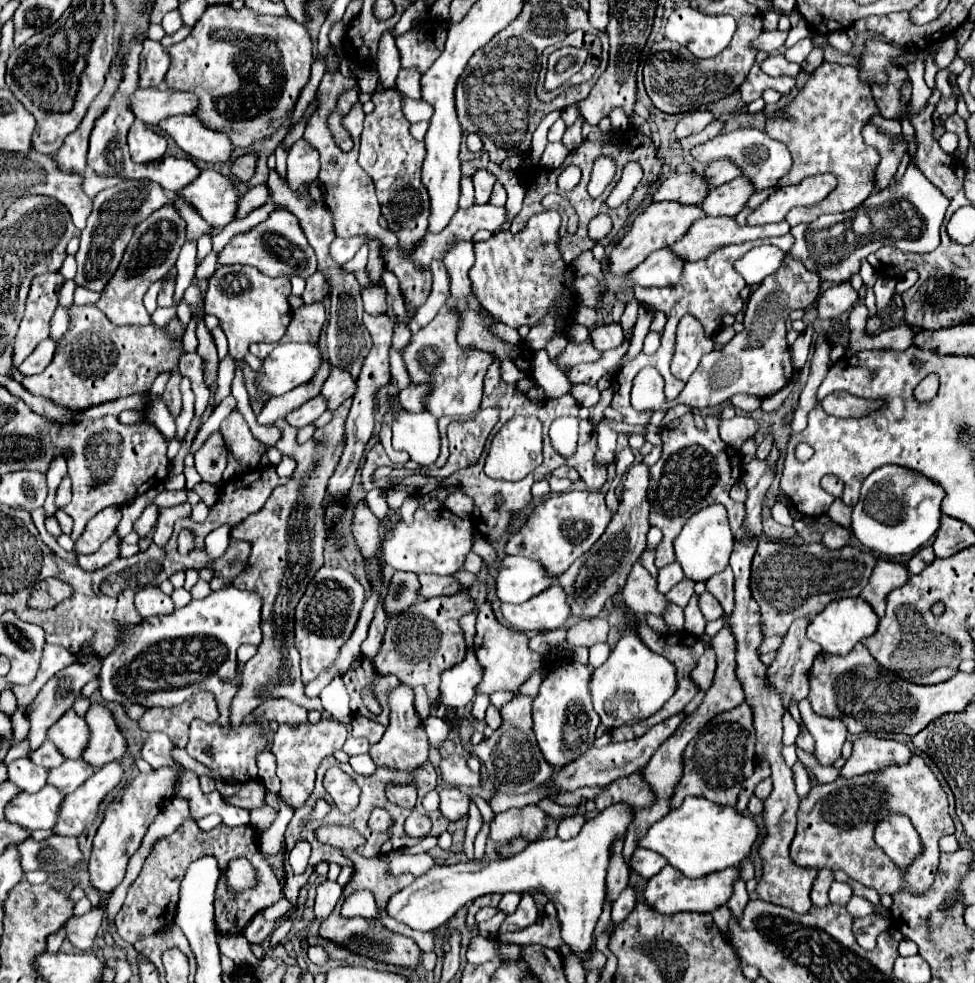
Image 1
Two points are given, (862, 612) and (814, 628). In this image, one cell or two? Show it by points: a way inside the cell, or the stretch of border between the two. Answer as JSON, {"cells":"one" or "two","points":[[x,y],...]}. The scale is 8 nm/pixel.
{"cells":"one","points":[[838,620]]}

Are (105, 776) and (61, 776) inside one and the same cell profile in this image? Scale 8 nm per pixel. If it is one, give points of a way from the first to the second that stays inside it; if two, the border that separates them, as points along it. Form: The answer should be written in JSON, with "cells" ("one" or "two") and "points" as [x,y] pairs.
{"cells":"two","points":[[64,795],[73,793],[97,770]]}

